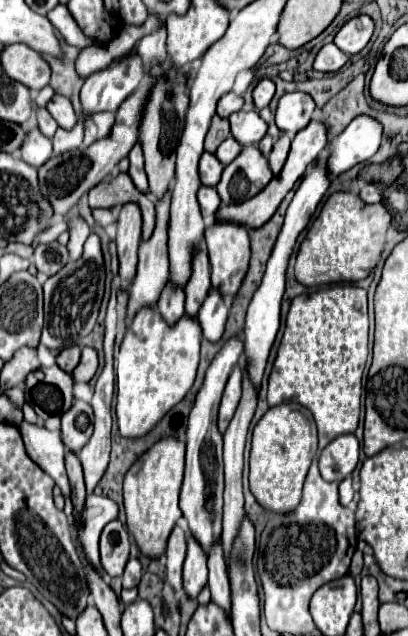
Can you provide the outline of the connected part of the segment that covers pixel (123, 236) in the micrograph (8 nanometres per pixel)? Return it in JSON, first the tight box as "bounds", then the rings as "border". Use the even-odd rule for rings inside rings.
{"bounds":[118,204,142,288],"border":[[[124,204],[120,208],[118,216],[118,258],[120,258],[120,278],[122,278],[122,288],[128,286],[128,278],[134,276],[136,272],[136,262],[138,262],[138,246],[142,242],[142,212],[138,204]]]}

